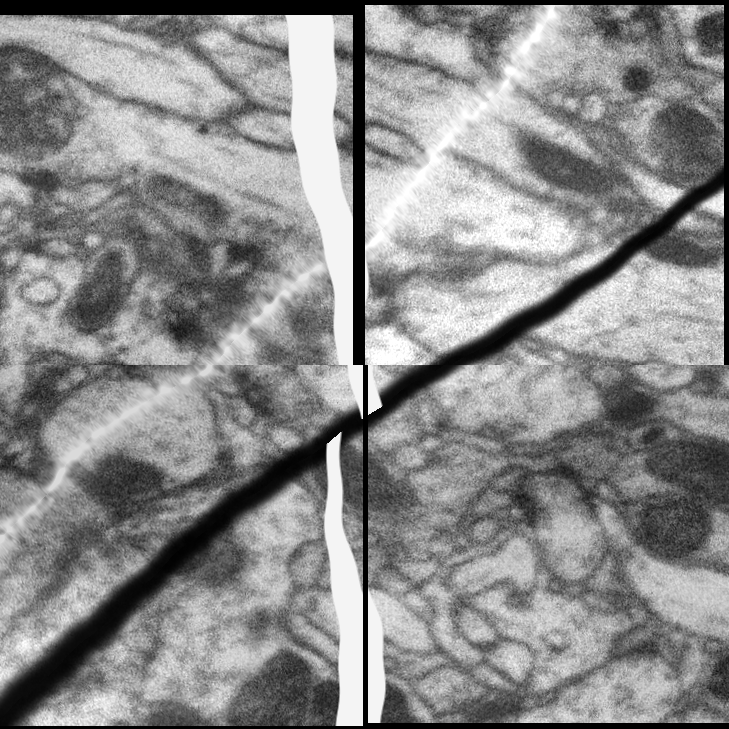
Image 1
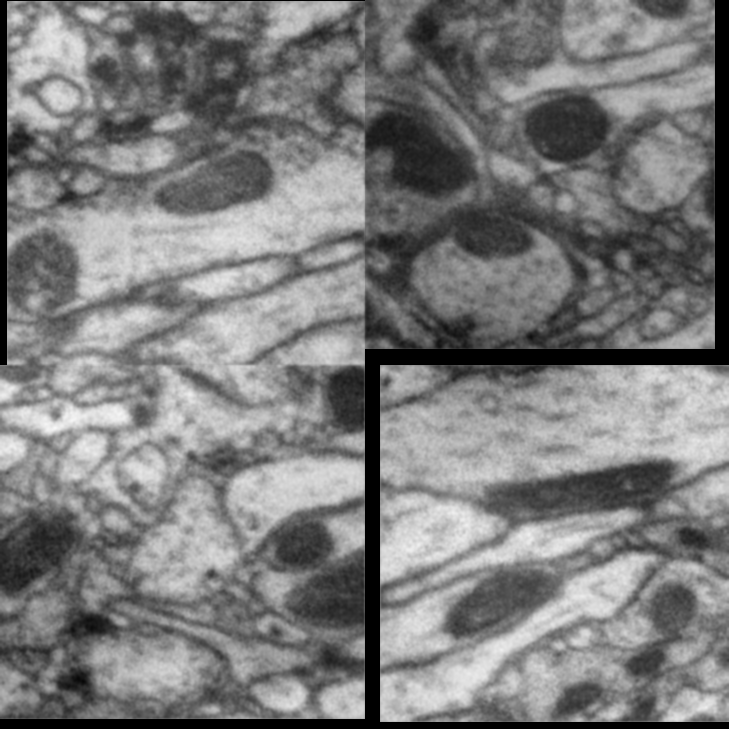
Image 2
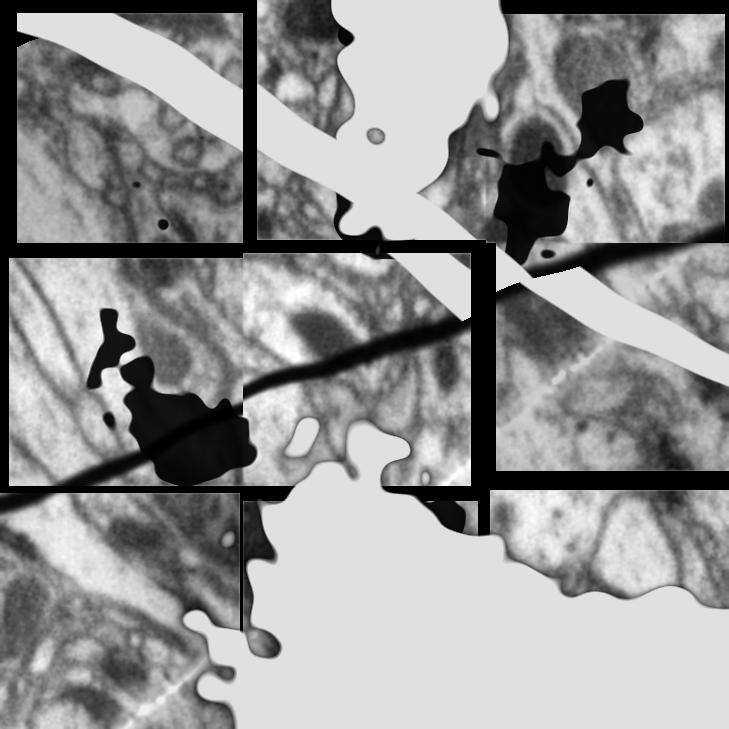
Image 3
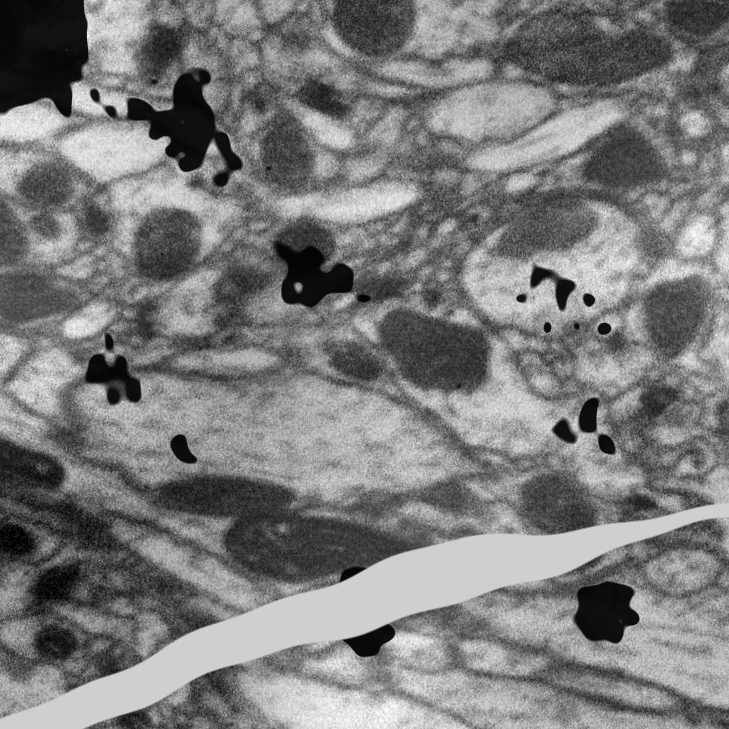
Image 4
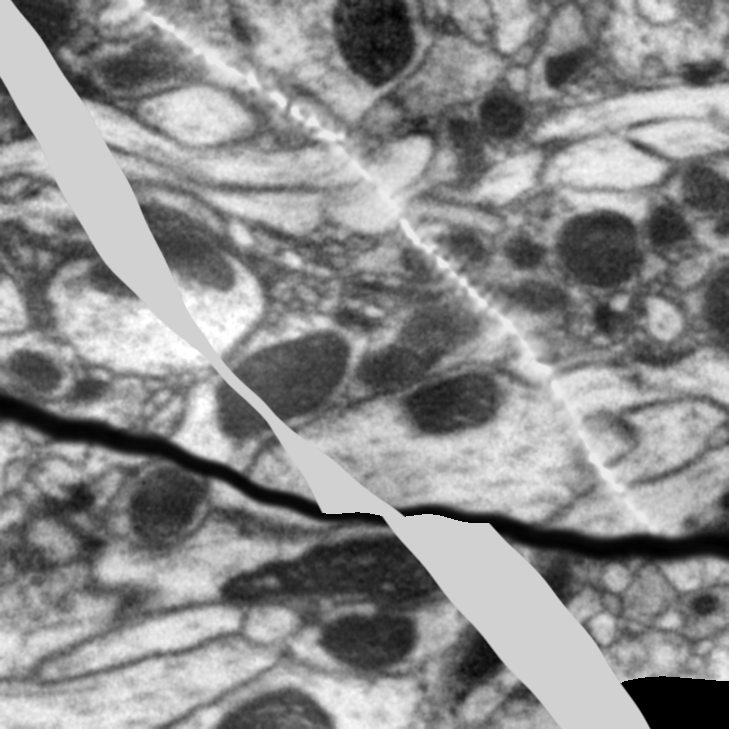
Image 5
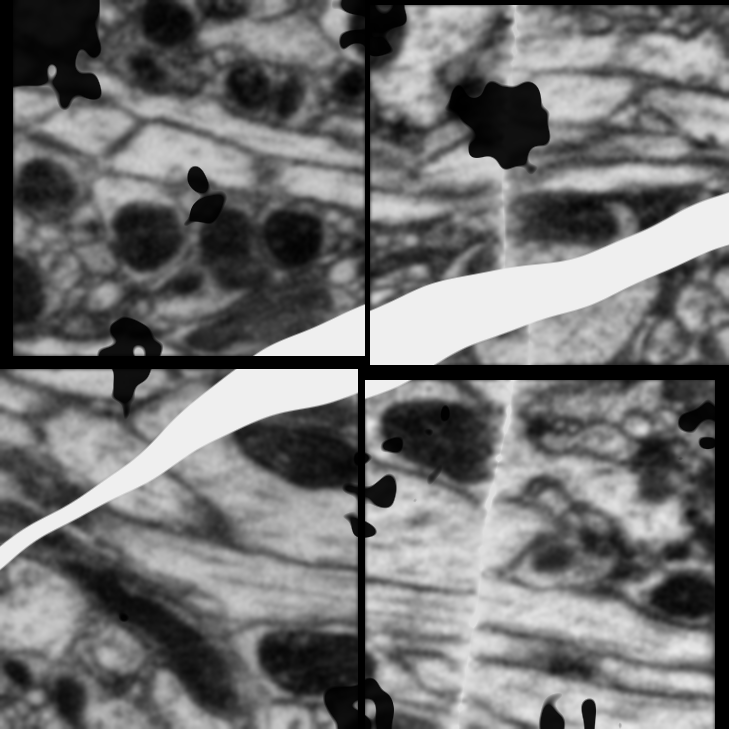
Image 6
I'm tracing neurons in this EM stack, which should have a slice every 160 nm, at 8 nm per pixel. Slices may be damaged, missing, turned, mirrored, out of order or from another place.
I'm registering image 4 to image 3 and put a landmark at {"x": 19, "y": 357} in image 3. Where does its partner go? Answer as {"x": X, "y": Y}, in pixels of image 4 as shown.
{"x": 541, "y": 705}

